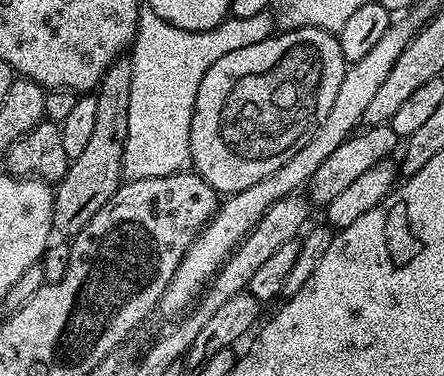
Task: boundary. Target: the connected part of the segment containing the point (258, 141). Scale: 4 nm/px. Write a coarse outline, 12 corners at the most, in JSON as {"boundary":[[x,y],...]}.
{"boundary":[[287,29],[215,59],[191,165],[218,194],[279,171],[327,119],[336,36]]}

